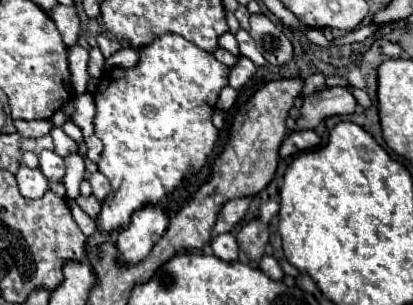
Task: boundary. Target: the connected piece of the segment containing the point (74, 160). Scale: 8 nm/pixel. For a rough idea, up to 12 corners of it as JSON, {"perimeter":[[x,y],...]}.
{"perimeter":[[65,157],[67,199],[79,197],[83,181],[83,157]]}

